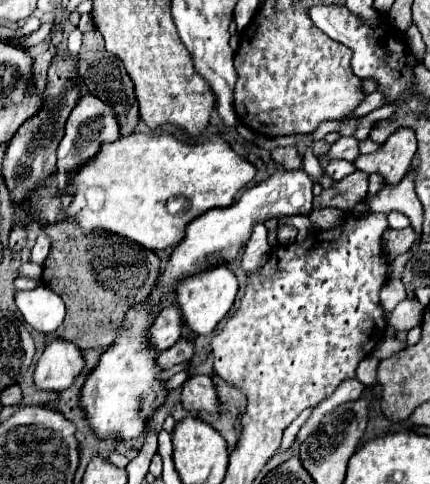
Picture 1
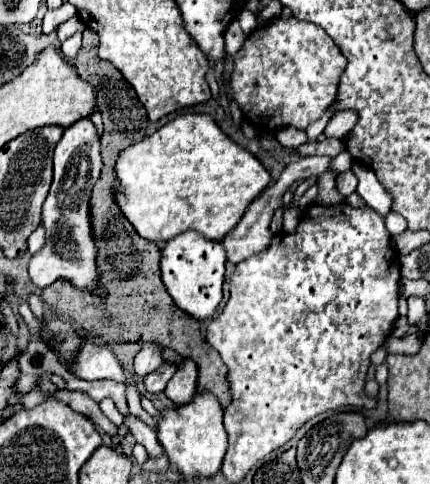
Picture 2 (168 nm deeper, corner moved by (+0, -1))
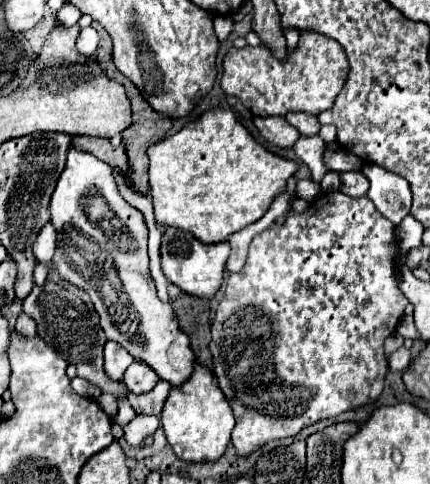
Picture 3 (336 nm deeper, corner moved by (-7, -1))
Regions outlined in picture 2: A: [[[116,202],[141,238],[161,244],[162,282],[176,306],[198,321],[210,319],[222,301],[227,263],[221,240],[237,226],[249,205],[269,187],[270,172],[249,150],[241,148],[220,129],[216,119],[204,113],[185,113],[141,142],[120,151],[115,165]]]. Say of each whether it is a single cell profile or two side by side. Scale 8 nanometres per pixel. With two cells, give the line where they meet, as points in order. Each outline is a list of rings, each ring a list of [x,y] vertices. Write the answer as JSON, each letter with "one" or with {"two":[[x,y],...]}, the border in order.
{"A":{"two":[[220,241],[210,239],[195,230],[186,230],[161,244]]}}

